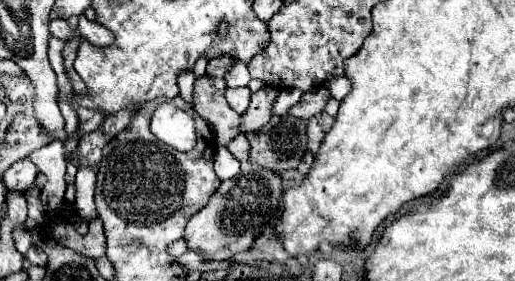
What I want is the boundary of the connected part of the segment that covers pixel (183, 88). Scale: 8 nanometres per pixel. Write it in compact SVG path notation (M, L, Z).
M182 73L182 77L178 79L178 85L180 85L180 97L192 107L194 101L192 101L192 91L194 91L194 73Z

